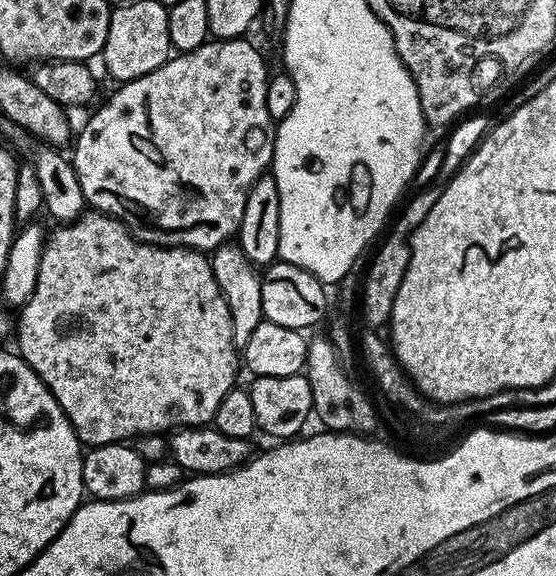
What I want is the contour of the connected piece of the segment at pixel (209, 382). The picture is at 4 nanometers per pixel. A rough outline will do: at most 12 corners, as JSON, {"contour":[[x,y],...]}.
{"contour":[[83,211],[17,355],[86,446],[209,425],[240,352],[209,255]]}

